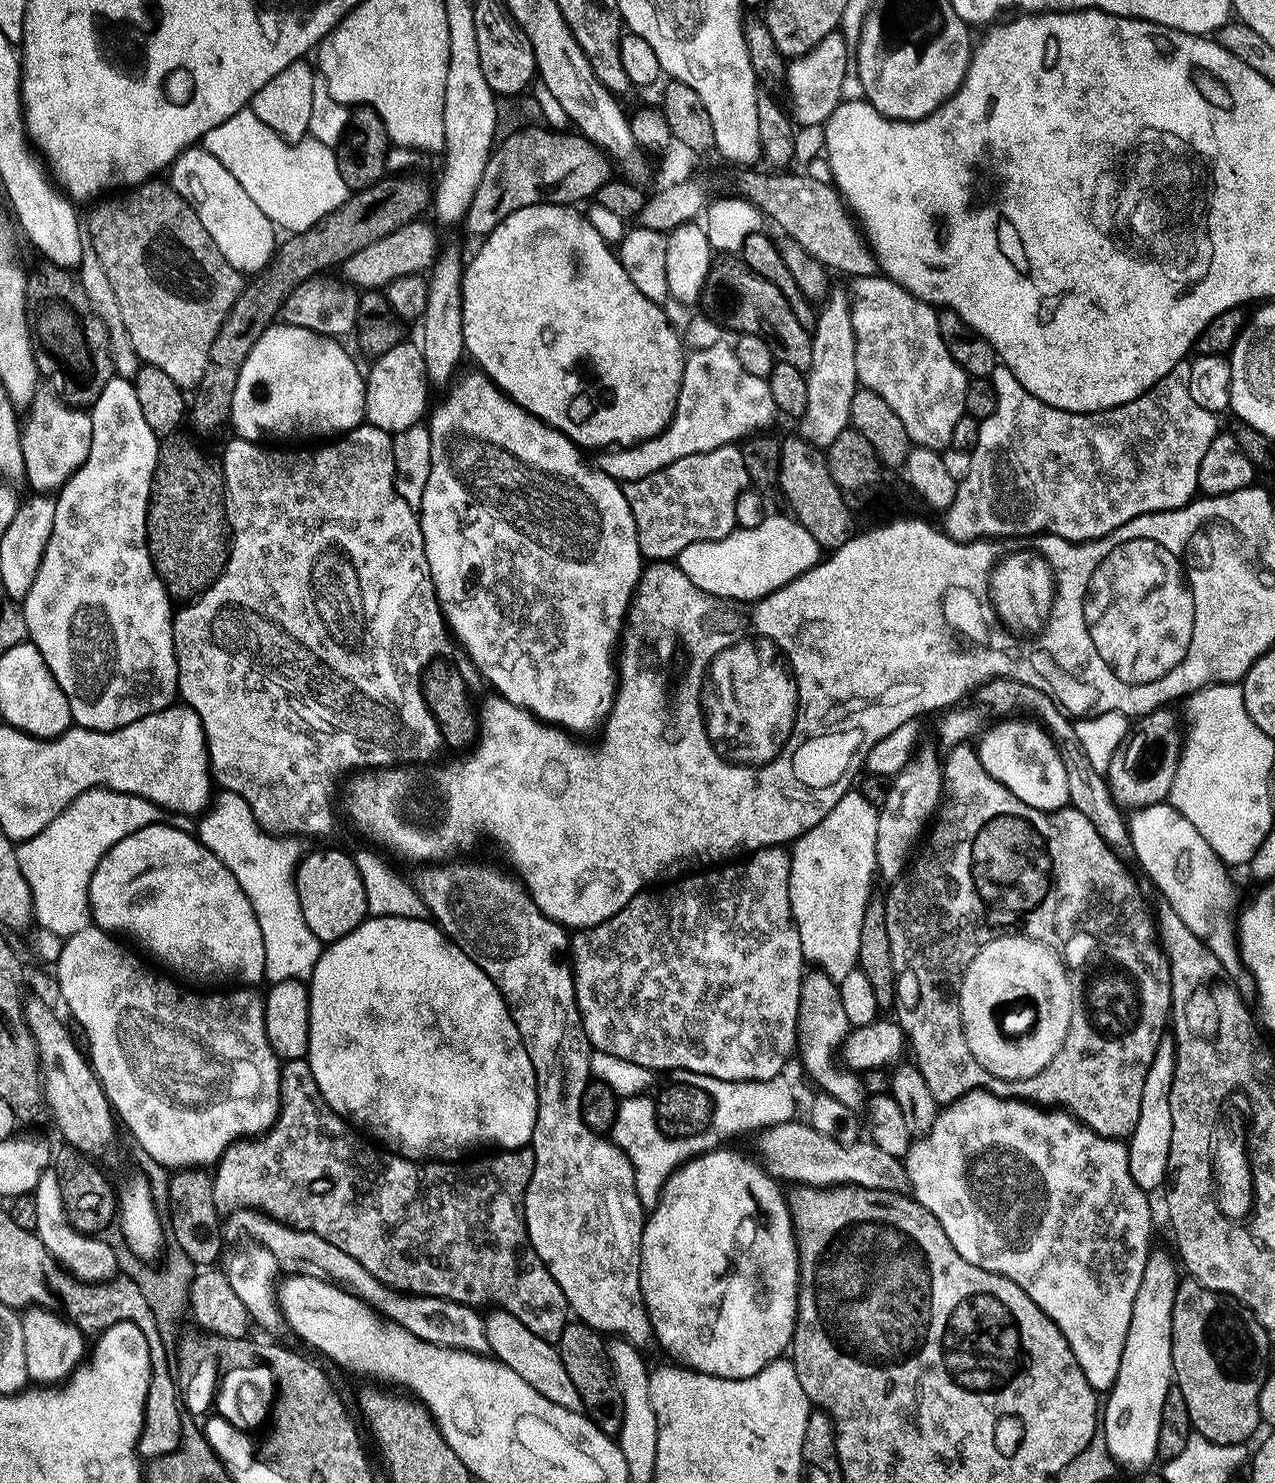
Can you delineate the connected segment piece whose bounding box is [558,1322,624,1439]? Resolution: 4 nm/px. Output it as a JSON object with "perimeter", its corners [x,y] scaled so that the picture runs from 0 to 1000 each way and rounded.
{"perimeter":[[[447,891],[441,900],[438,908],[442,920],[444,921],[450,935],[453,937],[460,954],[474,967],[484,970],[489,959],[489,944],[486,937],[484,937],[475,902],[463,893]]]}

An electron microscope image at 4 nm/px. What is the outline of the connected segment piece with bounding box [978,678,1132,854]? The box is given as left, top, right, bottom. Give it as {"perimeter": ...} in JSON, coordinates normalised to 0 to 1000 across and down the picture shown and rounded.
{"perimeter":[[[784,457],[775,459],[767,465],[769,472],[775,477],[782,477],[787,480],[790,477],[797,477],[799,475],[806,475],[809,472],[809,477],[813,480],[815,488],[818,489],[823,496],[828,500],[833,505],[831,510],[833,517],[836,517],[836,525],[839,529],[839,543],[852,549],[855,554],[858,554],[858,560],[864,562],[864,565],[877,575],[885,576],[888,575],[888,559],[882,548],[879,546],[872,534],[869,532],[869,527],[865,521],[860,521],[858,517],[855,517],[855,511],[852,511],[852,506],[849,506],[849,500],[845,500],[844,488],[833,479],[831,475],[820,469],[820,467],[810,467],[805,461],[797,461],[795,459],[785,459]]]}

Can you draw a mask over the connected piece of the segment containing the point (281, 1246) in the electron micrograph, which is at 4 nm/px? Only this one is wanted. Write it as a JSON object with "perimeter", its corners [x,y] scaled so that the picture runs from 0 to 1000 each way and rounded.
{"perimeter":[[[204,821],[202,825],[195,827],[195,831],[198,833],[202,833],[200,835],[211,842],[220,851],[224,853],[226,852],[230,858],[256,863],[275,871],[277,874],[282,874],[299,888],[312,895],[317,895],[331,905],[339,906],[345,909],[355,909],[358,911],[377,913],[384,911],[380,888],[373,882],[369,882],[365,879],[357,879],[355,877],[340,874],[318,874],[316,871],[310,871],[300,864],[296,864],[296,862],[293,862],[293,859],[290,859],[290,856],[284,854],[284,851],[278,851],[275,846],[268,846],[265,840],[259,840],[259,837],[249,835],[245,831],[233,831],[232,829],[213,821]]]}

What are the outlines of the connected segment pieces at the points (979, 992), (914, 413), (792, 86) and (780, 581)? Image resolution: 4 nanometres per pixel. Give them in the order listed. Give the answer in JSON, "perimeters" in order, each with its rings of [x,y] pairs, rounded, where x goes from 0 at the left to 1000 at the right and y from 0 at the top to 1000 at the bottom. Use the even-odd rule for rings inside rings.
{"perimeters":[[[[802,630],[785,631],[768,640],[765,646],[757,652],[755,655],[757,657],[753,665],[751,680],[757,703],[765,715],[772,719],[772,722],[788,729],[809,728],[821,722],[828,712],[835,709],[840,699],[839,695],[841,693],[842,695],[842,693],[845,680],[845,672],[845,670],[844,672],[842,670],[844,665],[831,641]],[[802,676],[804,676],[809,684],[808,691],[803,690],[803,685],[800,682],[794,682],[786,688],[786,680]]],[[[692,185],[672,187],[669,192],[669,194],[667,194],[669,203],[667,216],[670,217],[671,229],[672,257],[680,264],[689,265],[697,271],[699,276],[711,287],[711,294],[716,300],[736,305],[743,304],[747,300],[749,288],[758,280],[757,271],[761,254],[748,243],[739,228],[735,208],[724,204]]],[[[661,22],[652,24],[632,38],[622,40],[616,47],[616,59],[623,65],[621,78],[628,86],[642,86],[649,84],[650,80],[655,77],[661,69],[661,58],[667,50],[667,30],[661,26]]],[[[604,347],[592,356],[579,356],[569,363],[561,364],[558,366],[545,366],[544,368],[540,368],[531,376],[530,381],[541,390],[543,394],[564,405],[585,403],[588,407],[599,405],[604,401],[609,400],[611,397],[619,394],[620,392],[624,392],[625,390],[637,385],[645,379],[646,372],[638,361],[622,349],[616,348],[610,349]]]]}

